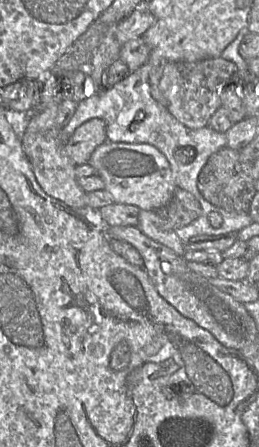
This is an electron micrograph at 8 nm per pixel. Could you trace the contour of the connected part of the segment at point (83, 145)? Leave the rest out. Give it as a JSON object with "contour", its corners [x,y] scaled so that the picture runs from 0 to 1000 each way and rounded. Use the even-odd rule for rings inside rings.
{"contour":[[[359,264],[286,291],[251,336],[286,367],[340,367],[363,336],[409,315],[409,273],[386,264]]]}

